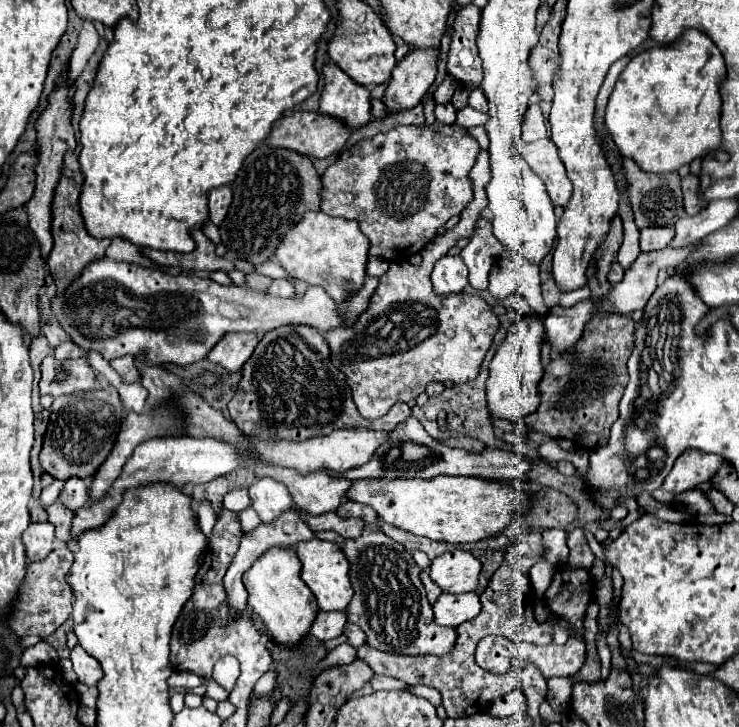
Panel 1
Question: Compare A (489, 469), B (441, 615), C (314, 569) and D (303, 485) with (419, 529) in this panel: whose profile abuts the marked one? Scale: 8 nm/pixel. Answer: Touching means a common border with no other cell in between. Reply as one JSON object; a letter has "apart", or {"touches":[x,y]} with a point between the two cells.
{"A":{"touches":[425,477]},"B":"apart","C":"apart","D":{"touches":[345,490]}}

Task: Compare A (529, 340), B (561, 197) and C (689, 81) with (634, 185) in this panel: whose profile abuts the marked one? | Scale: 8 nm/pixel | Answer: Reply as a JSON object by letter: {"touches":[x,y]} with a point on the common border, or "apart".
{"A":"apart","B":"apart","C":{"touches":[648,172]}}

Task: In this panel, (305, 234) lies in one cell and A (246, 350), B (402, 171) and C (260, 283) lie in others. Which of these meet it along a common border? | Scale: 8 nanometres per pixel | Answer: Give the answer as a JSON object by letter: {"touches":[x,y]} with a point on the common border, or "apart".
{"A":"apart","B":{"touches":[350,220]},"C":"apart"}

